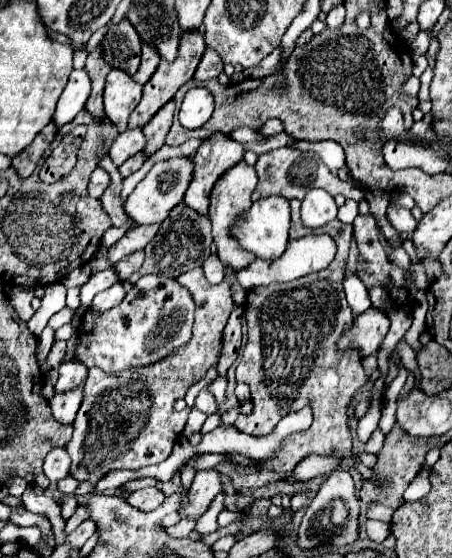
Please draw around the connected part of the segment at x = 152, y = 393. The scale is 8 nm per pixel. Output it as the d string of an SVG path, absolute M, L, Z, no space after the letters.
M201 267L179 275L177 281L189 289L195 301L195 323L193 323L193 335L189 343L169 353L167 359L149 363L149 367L131 367L125 371L119 371L117 375L107 375L105 371L99 371L99 367L89 369L87 383L83 389L83 403L77 413L77 419L73 421L73 427L75 427L73 439L69 441L69 447L65 447L73 461L69 475L75 477L77 481L97 481L111 469L141 469L147 465L161 463L171 455L173 445L177 443L181 431L185 429L189 411L177 413L173 411L173 405L177 399L183 399L189 385L199 381L205 375L205 371L217 361L217 353L219 353L217 343L221 339L221 331L235 303L231 299L231 285L227 281L219 285L209 285Z

